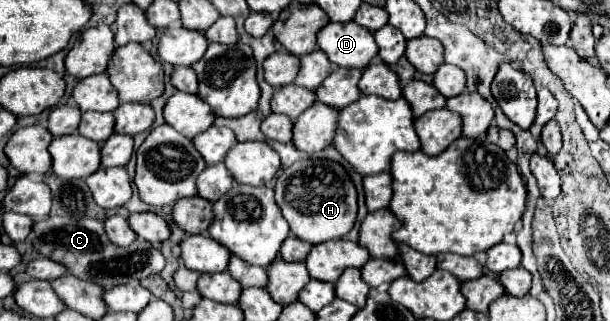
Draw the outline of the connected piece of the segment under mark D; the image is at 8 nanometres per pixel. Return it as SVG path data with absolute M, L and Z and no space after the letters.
M355 21L327 23L317 33L319 49L339 67L365 69L373 57L377 57L377 45L373 33Z

